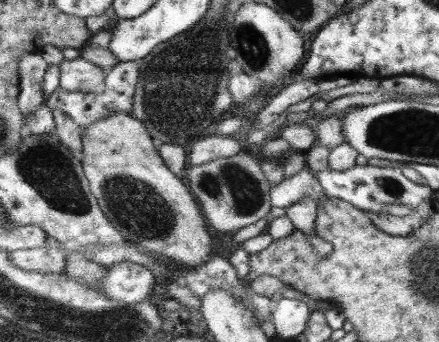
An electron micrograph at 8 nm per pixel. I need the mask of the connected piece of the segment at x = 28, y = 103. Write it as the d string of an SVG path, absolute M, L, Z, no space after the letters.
M23 53L19 58L20 93L18 107L22 114L37 110L44 104L43 75L48 64L41 53Z

